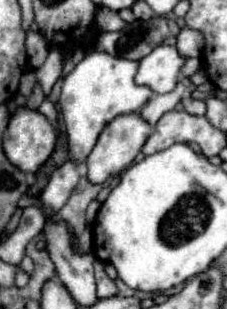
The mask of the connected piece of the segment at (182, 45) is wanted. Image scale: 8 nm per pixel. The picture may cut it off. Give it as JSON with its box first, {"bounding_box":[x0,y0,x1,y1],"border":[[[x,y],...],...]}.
{"bounding_box":[176,27,204,59],"border":[[[184,27],[180,31],[180,37],[176,41],[176,49],[180,51],[180,55],[184,59],[190,59],[190,57],[200,57],[202,53],[202,47],[204,47],[204,39],[198,31],[192,31],[188,27]]]}

